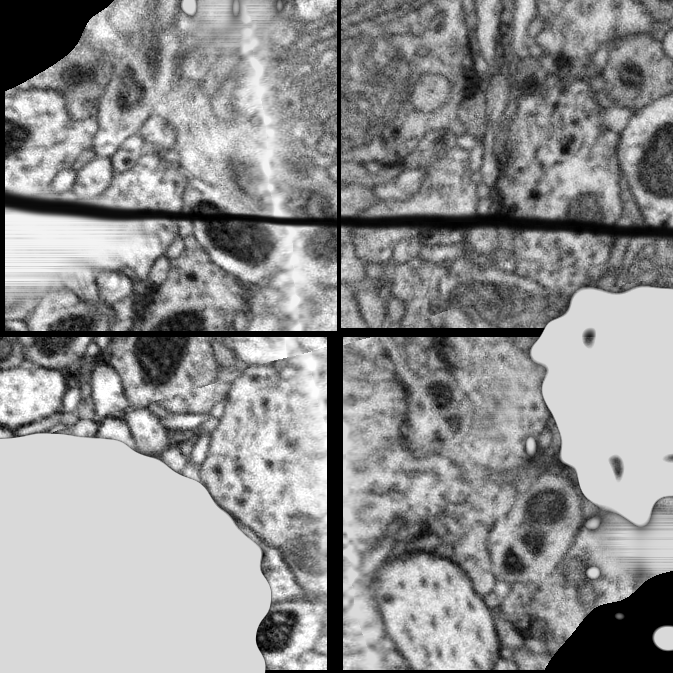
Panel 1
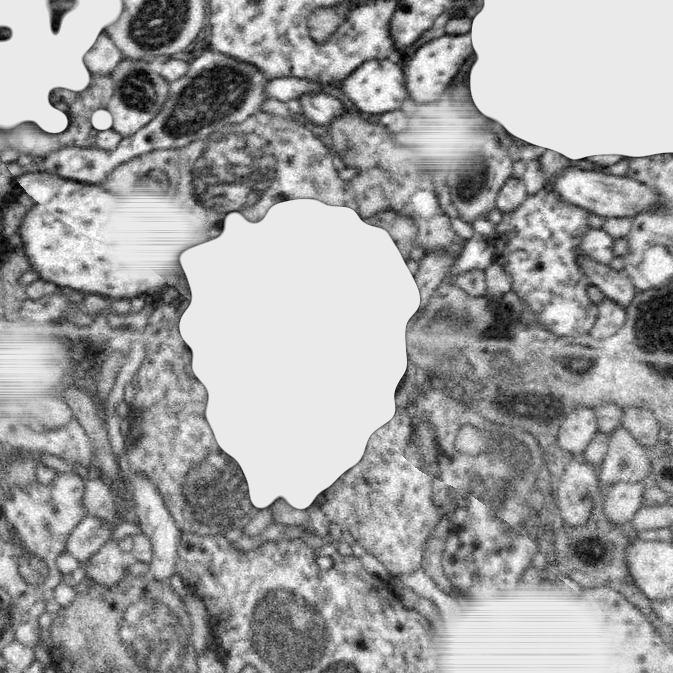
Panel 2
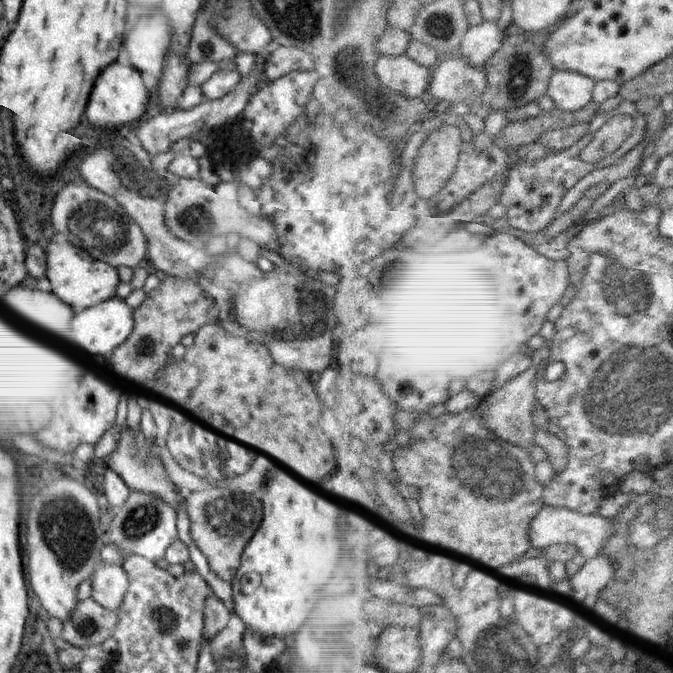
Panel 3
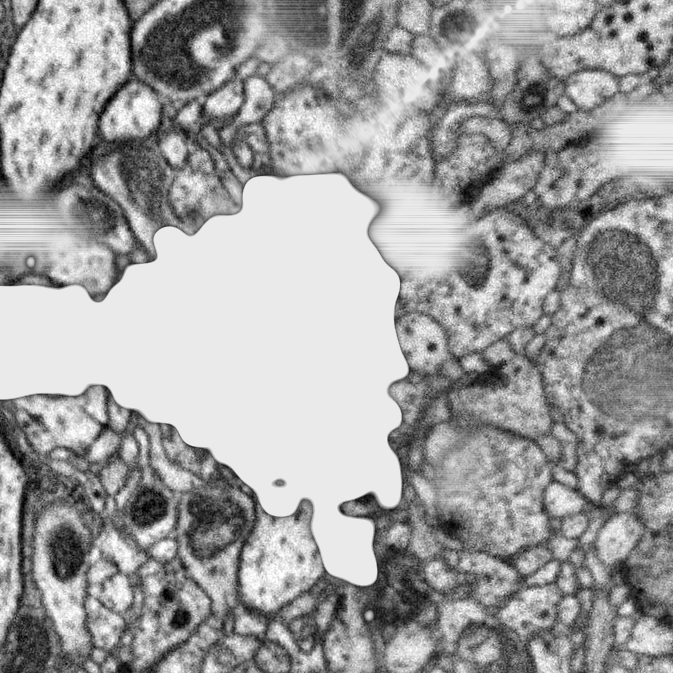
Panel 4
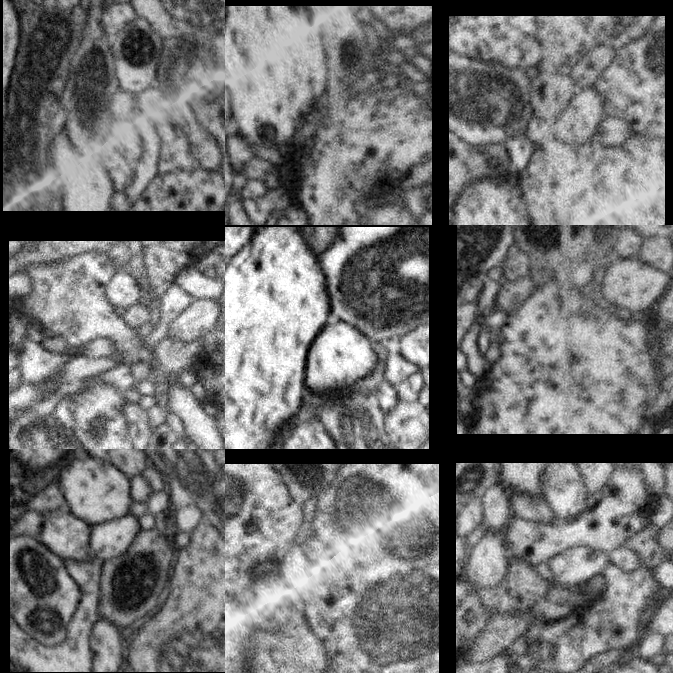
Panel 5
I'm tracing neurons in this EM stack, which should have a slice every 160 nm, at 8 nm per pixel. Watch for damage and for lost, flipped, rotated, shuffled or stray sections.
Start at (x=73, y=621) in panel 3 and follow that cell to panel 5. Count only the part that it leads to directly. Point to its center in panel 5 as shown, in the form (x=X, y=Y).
(x=121, y=173)

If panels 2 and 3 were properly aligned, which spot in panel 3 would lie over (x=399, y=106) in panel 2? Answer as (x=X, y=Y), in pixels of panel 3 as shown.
(x=112, y=301)

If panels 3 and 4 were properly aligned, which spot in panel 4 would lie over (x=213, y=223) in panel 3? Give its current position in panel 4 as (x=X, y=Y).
(x=202, y=213)

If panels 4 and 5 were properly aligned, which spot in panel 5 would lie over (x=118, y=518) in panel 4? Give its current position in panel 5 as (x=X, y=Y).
(x=104, y=67)

